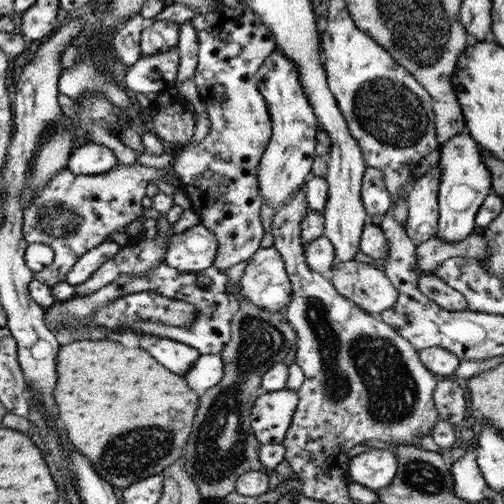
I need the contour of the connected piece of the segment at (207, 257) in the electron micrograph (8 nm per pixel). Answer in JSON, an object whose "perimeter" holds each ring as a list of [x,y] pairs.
{"perimeter":[[[198,224],[171,236],[165,263],[180,272],[196,273],[213,266],[217,248],[217,235]]]}

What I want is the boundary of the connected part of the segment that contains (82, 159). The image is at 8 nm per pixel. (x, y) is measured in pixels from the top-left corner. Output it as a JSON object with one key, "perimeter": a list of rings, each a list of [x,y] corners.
{"perimeter":[[[87,143],[73,150],[67,168],[74,174],[104,174],[119,163],[110,147]]]}

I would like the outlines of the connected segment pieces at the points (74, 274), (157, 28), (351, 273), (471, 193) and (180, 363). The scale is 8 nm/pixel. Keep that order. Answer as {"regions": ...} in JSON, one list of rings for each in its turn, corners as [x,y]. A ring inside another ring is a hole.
{"regions":[[[[113,240],[101,242],[80,258],[77,264],[69,270],[65,281],[72,286],[85,283],[101,268],[101,265],[116,256],[120,248],[121,246]]],[[[156,20],[147,23],[141,32],[141,56],[154,56],[175,48],[180,41],[180,24],[167,20]]],[[[348,260],[333,265],[333,286],[356,306],[380,314],[394,306],[399,292],[378,264]]],[[[465,130],[452,136],[439,148],[441,168],[439,178],[438,204],[439,221],[437,234],[447,241],[463,241],[475,230],[475,216],[491,190],[491,174],[482,162],[479,144]]],[[[140,335],[140,346],[150,350],[162,366],[170,366],[174,374],[186,376],[202,356],[196,347],[167,337]]]]}

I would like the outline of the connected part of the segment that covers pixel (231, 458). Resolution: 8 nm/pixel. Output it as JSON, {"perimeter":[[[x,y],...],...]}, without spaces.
{"perimeter":[[[241,298],[231,320],[231,340],[221,353],[225,362],[225,376],[200,396],[201,408],[197,410],[193,430],[189,434],[186,455],[182,457],[184,470],[192,476],[204,500],[224,498],[230,492],[234,492],[236,480],[240,475],[248,471],[264,470],[262,461],[259,460],[261,443],[251,422],[253,405],[263,391],[261,380],[264,374],[272,366],[283,363],[294,345],[297,345],[297,332],[282,312],[270,312],[254,306],[247,298]]]}

